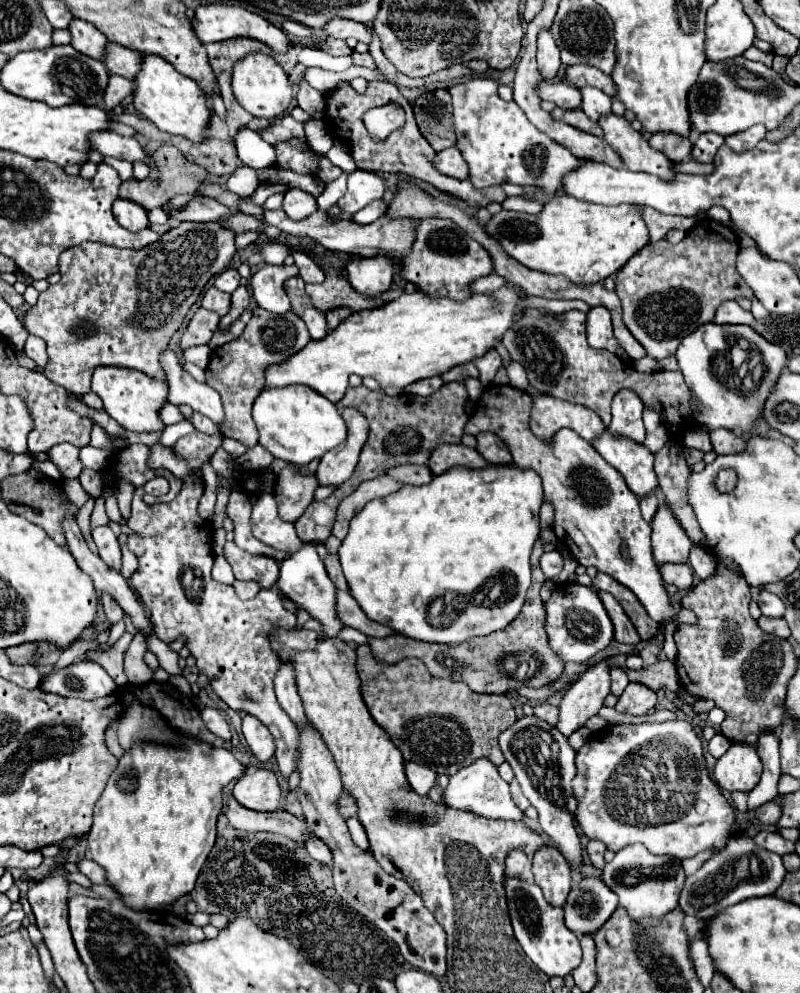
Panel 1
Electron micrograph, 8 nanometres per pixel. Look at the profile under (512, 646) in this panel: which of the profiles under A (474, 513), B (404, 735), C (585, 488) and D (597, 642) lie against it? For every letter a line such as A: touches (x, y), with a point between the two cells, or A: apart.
A: touches (493, 631)
B: touches (431, 673)
C: touches (555, 534)
D: touches (547, 637)

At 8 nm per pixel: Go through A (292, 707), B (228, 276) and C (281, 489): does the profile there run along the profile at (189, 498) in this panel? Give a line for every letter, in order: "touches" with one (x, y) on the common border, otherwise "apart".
A: touches (278, 700)
B: apart
C: apart

